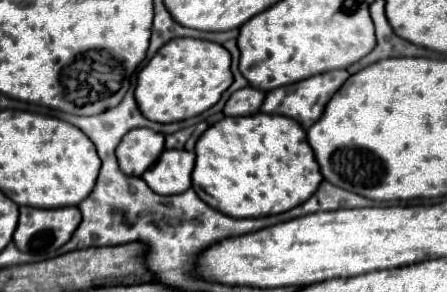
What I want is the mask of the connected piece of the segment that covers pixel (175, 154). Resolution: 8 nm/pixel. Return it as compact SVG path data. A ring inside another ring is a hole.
M164 150L160 158L142 174L146 184L158 194L182 194L190 188L196 154L188 150Z

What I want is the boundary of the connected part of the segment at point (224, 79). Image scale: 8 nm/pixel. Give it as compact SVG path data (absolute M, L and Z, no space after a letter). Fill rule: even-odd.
M174 38L140 70L136 100L146 118L154 122L180 122L214 106L230 84L230 52L222 44L198 38Z

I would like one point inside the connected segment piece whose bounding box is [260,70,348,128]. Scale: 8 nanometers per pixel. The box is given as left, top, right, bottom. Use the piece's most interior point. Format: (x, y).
(304, 101)

